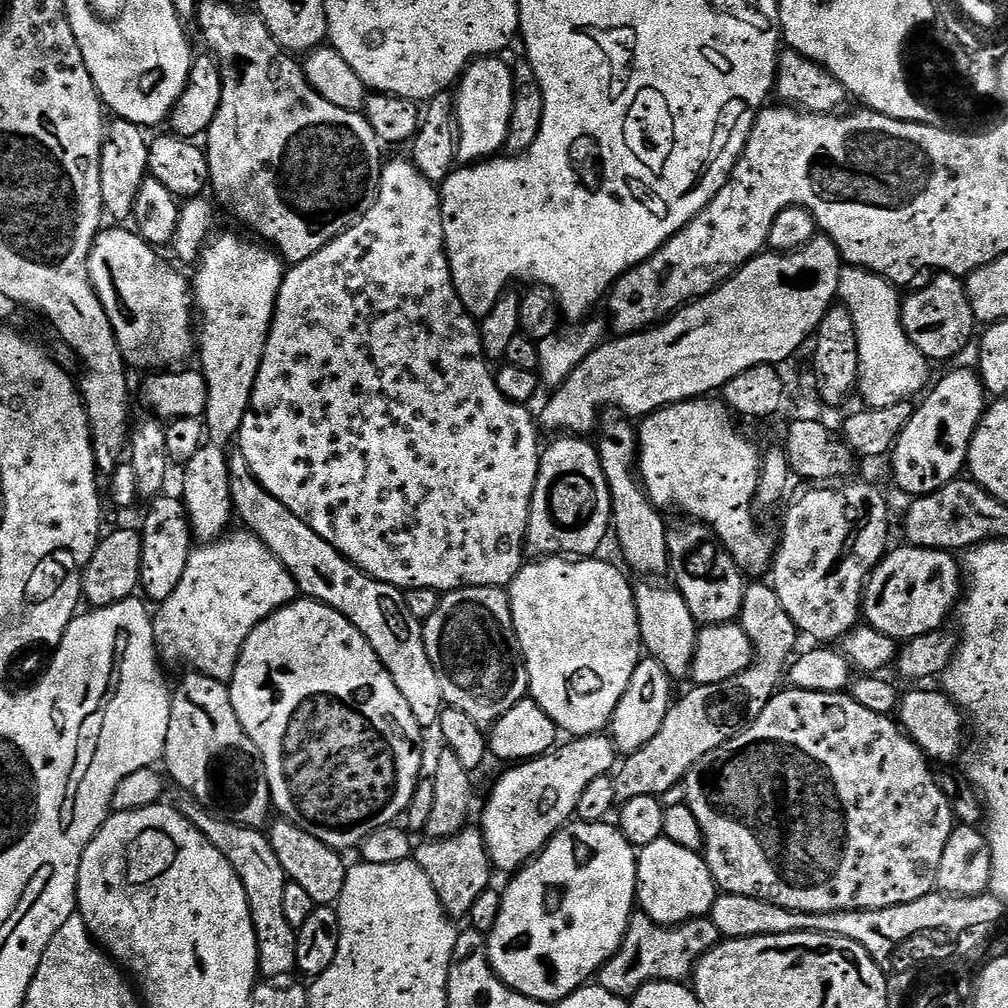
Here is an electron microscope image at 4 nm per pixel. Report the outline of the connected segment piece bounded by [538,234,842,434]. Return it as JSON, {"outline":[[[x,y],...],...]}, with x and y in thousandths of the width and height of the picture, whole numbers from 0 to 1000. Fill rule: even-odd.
{"outline":[[[816,232],[787,250],[759,249],[731,266],[704,292],[680,302],[658,319],[638,329],[600,336],[567,368],[565,375],[545,392],[548,394],[541,399],[536,413],[534,409],[535,424],[552,429],[548,431],[583,431],[579,429],[587,424],[588,428],[593,421],[591,405],[612,401],[619,405],[620,414],[638,415],[662,401],[676,401],[678,397],[713,390],[724,375],[732,375],[732,371],[744,367],[744,363],[777,362],[777,357],[784,356],[797,343],[798,336],[809,330],[817,313],[826,305],[834,265],[833,249],[822,234]]]}

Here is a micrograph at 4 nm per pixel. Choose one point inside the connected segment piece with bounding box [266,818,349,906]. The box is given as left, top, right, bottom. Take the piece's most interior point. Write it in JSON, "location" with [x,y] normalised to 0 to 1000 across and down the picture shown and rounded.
{"location":[315,861]}

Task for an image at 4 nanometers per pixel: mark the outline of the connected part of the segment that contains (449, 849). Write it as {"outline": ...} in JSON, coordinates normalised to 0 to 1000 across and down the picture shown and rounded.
{"outline":[[[462,819],[449,829],[438,833],[425,831],[422,834],[418,841],[416,838],[412,842],[413,858],[420,863],[423,871],[427,871],[427,879],[431,879],[431,887],[435,887],[435,895],[438,895],[445,909],[463,910],[474,887],[481,885],[489,876],[490,862],[482,843],[479,824],[472,819]]]}

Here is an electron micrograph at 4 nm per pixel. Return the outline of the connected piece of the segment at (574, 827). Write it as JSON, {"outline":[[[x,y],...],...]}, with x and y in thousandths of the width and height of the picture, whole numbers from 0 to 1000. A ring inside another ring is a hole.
{"outline":[[[564,815],[548,830],[548,834],[537,843],[531,851],[524,854],[515,865],[507,870],[508,873],[498,885],[498,903],[494,903],[494,915],[490,915],[490,923],[483,926],[484,953],[494,970],[502,978],[506,978],[514,986],[522,990],[536,992],[542,998],[555,997],[565,986],[580,979],[594,965],[595,960],[617,938],[617,931],[623,922],[623,916],[633,897],[631,887],[631,851],[633,845],[626,835],[615,826],[614,820],[607,815]]]}

